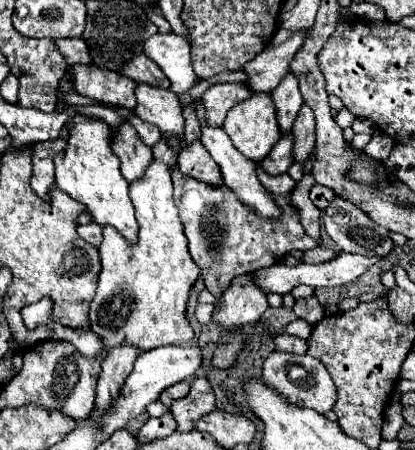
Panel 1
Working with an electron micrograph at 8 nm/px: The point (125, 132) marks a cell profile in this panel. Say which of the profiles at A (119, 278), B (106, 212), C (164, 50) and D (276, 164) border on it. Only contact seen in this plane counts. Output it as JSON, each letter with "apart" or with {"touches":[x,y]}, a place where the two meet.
{"A":{"touches":[143,172]},"B":{"touches":[117,157]},"C":"apart","D":"apart"}

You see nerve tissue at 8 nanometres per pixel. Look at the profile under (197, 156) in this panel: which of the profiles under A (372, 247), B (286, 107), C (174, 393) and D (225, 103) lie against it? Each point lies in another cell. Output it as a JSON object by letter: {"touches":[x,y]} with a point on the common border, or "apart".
{"A":"apart","B":"apart","C":"apart","D":"apart"}

